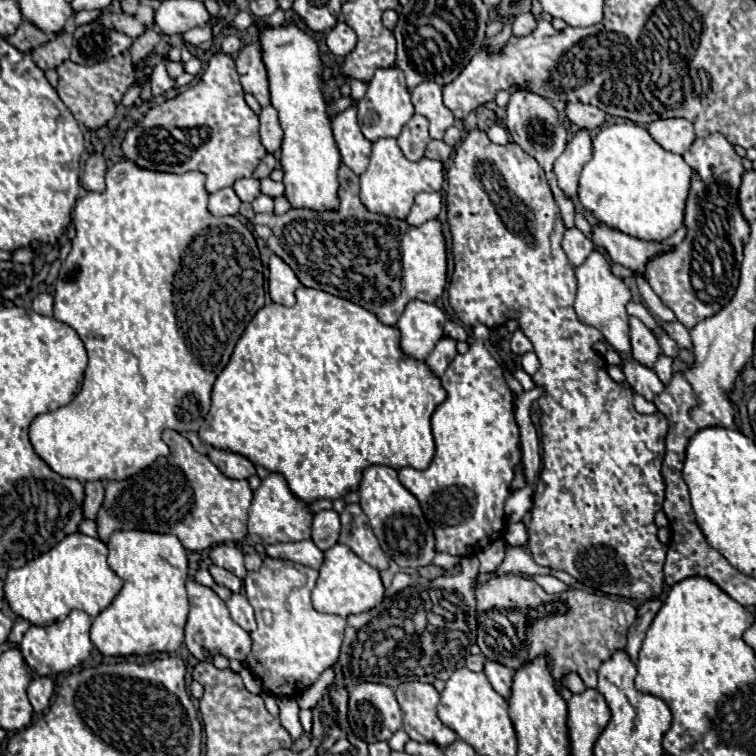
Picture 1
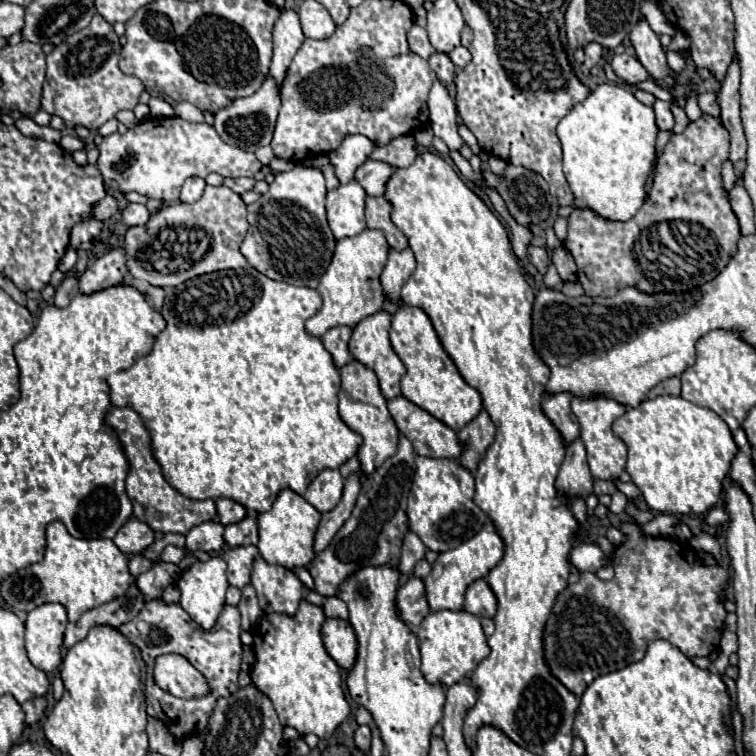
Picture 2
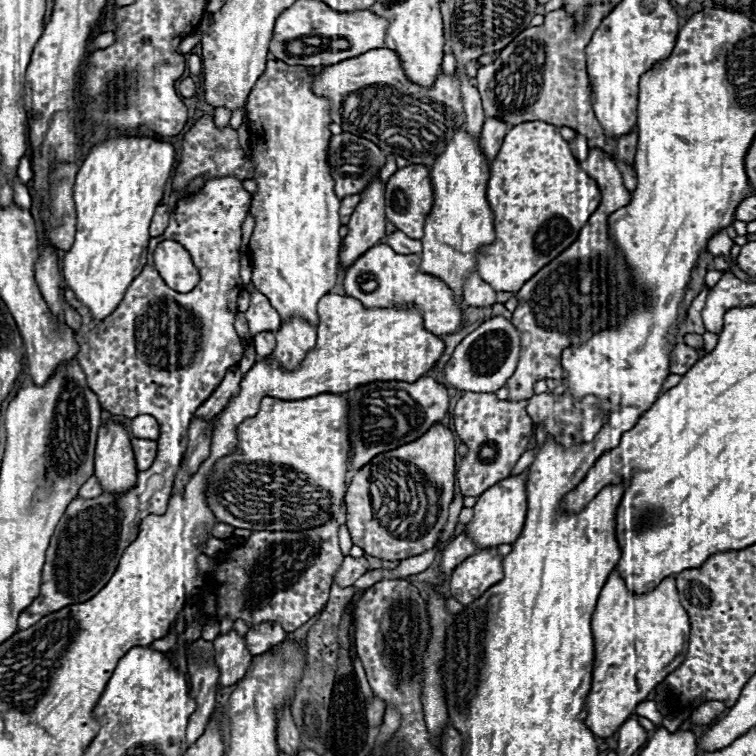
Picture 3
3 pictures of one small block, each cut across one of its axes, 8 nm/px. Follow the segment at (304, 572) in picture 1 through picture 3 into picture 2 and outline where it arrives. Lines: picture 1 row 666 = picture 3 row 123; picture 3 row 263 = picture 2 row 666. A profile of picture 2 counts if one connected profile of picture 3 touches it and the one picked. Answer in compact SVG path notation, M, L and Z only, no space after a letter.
M302 600L294 616L272 612L264 614L254 628L254 668L250 678L260 692L264 692L284 726L296 728L300 734L316 734L318 738L328 738L350 714L348 700L342 688L342 676L338 664L326 652L320 628L326 616L324 610Z

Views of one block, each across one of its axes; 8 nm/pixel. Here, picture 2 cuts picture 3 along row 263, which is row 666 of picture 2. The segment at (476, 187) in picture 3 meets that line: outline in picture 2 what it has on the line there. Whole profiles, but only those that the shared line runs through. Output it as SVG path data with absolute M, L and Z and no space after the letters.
M466 610L430 612L430 616L426 616L416 628L416 636L420 642L424 678L430 684L442 684L446 688L462 682L490 654L480 620Z

